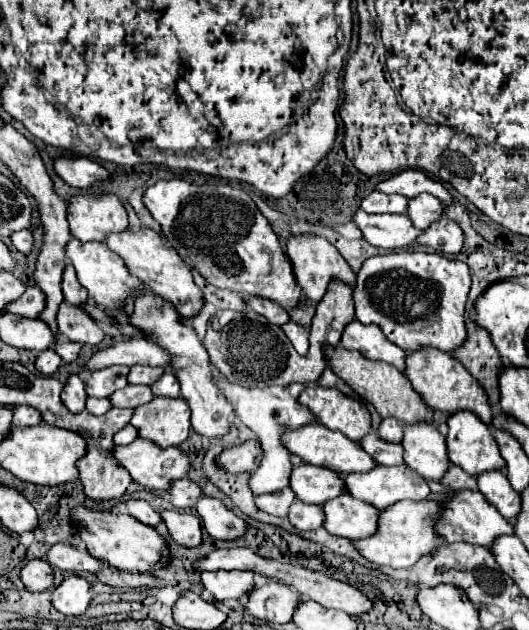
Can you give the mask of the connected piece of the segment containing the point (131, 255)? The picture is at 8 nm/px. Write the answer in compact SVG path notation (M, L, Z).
M141 227L139 231L127 229L119 233L109 233L105 239L105 245L125 261L125 267L129 269L131 275L135 275L141 283L145 283L153 293L159 293L161 299L171 301L181 317L193 319L199 315L201 305L203 305L203 293L195 285L191 269L183 263L183 259L171 247L167 247L159 239L155 231Z

